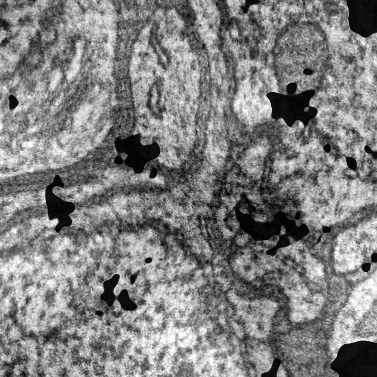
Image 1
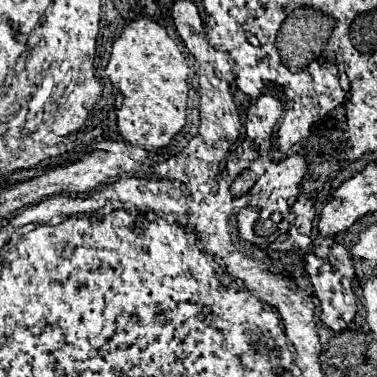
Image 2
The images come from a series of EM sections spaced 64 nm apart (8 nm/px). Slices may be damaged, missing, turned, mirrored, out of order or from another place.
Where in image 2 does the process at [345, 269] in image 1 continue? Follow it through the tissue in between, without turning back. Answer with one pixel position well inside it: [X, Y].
[365, 193]

